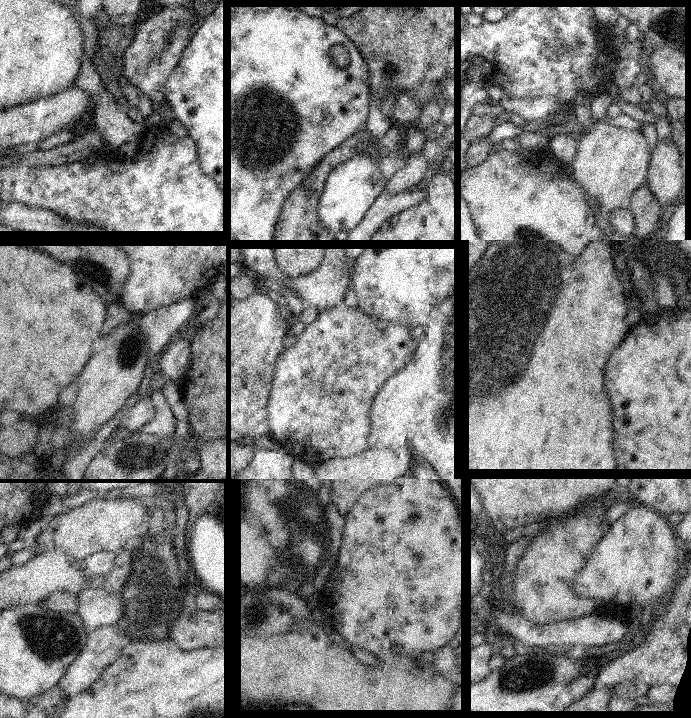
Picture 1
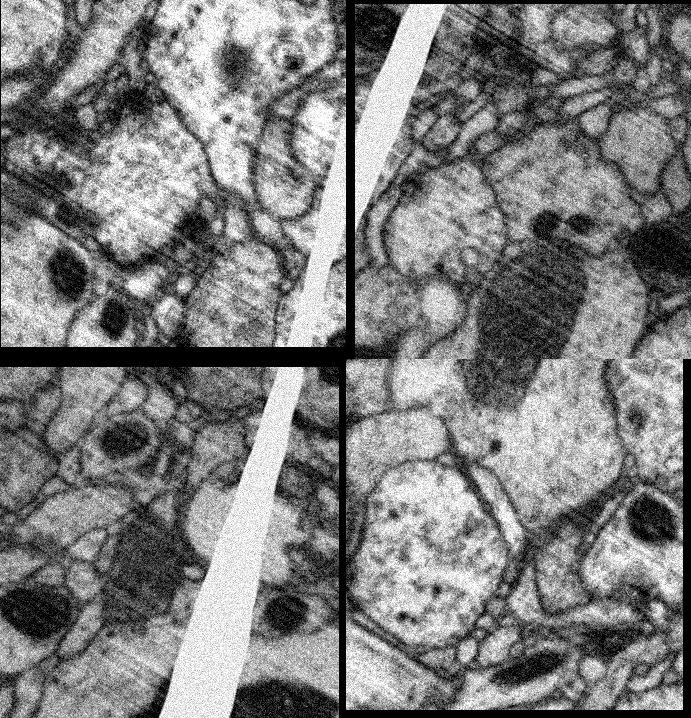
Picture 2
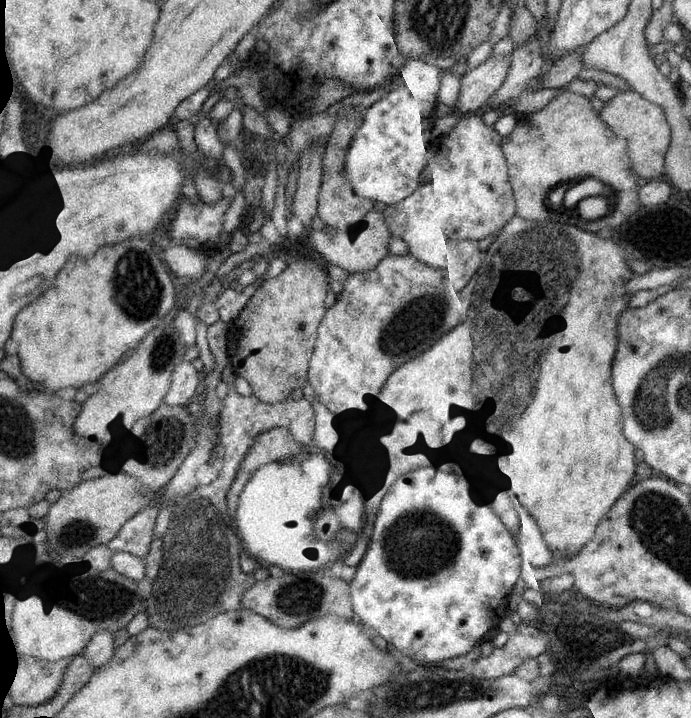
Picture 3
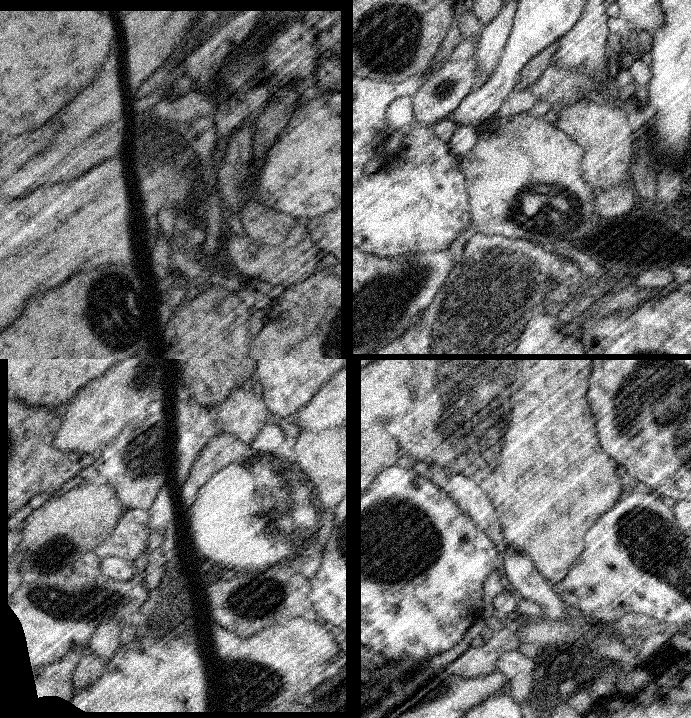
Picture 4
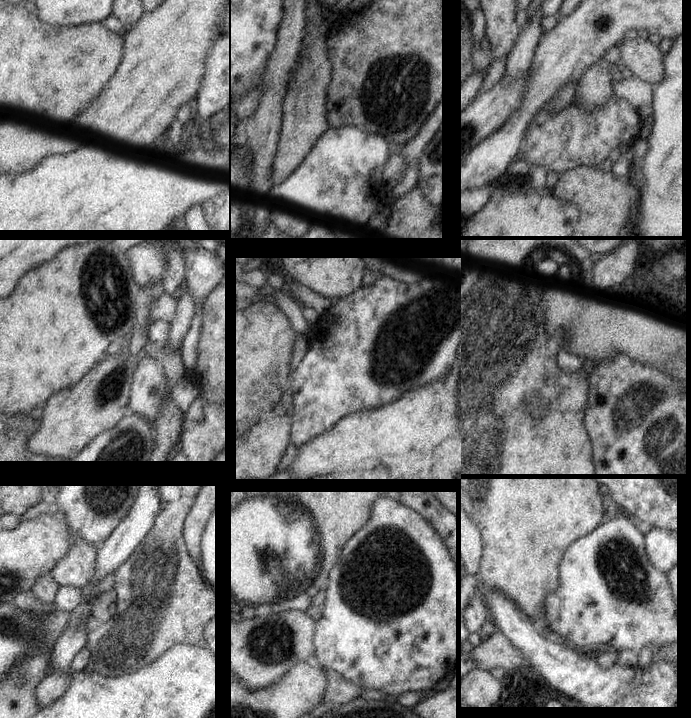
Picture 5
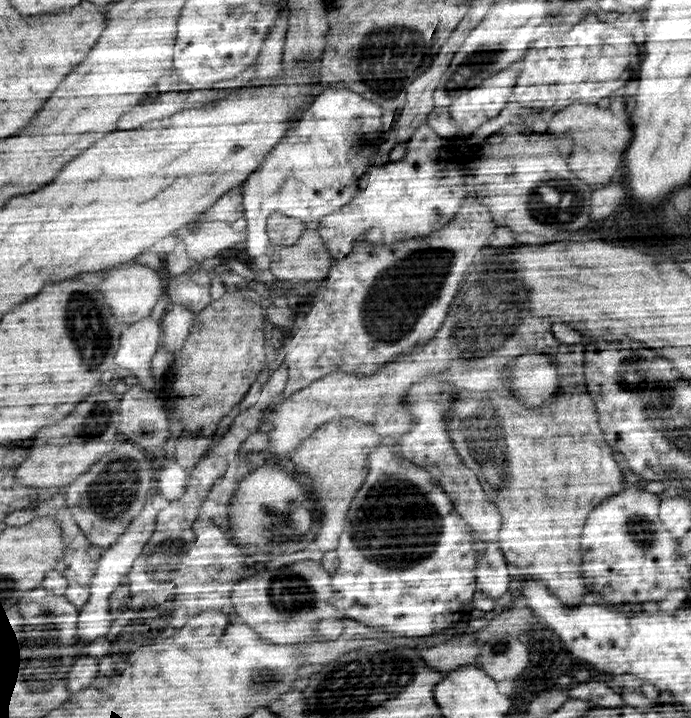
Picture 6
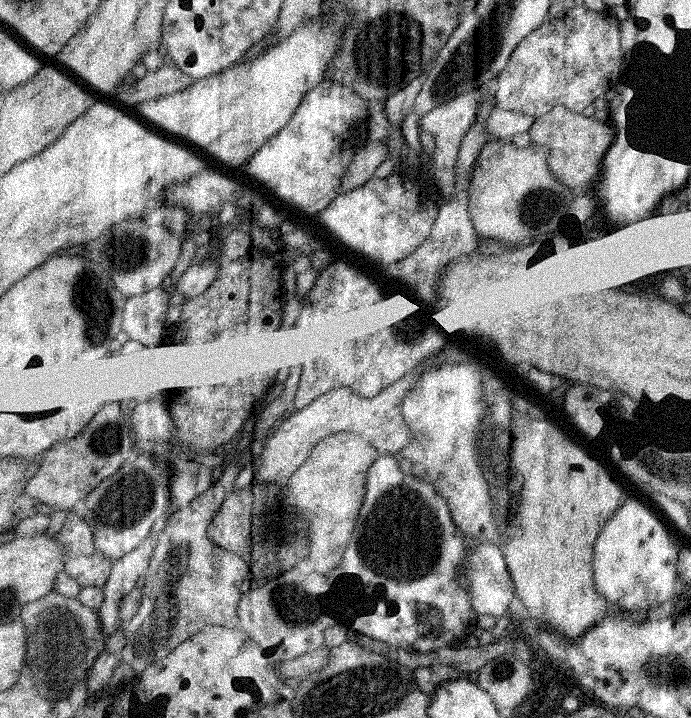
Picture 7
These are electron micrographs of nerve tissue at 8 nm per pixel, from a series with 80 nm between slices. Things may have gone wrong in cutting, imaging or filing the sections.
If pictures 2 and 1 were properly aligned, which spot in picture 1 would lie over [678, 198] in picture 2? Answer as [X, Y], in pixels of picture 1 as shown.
[642, 219]

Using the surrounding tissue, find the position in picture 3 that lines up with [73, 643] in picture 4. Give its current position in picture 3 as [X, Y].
[74, 636]

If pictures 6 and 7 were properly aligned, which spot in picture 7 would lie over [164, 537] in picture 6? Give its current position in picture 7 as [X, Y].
[177, 535]

